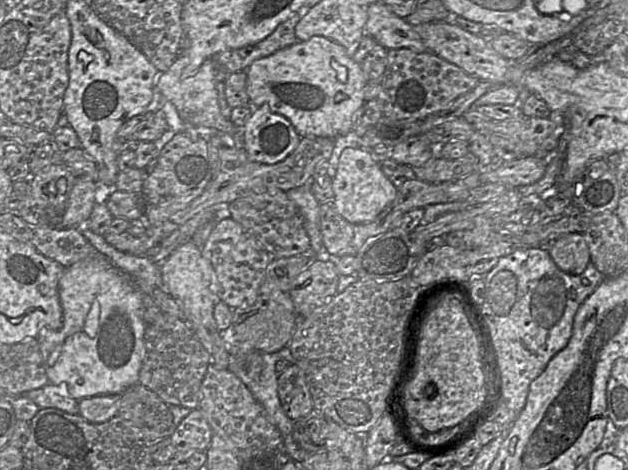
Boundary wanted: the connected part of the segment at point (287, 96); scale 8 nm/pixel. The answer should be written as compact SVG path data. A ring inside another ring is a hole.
M313 36L270 56L256 59L246 70L246 91L253 107L268 105L269 109L287 118L300 137L317 136L337 138L351 132L355 112L366 101L364 88L368 81L361 64L346 54L345 48L323 36Z

